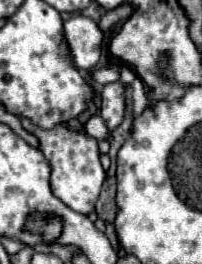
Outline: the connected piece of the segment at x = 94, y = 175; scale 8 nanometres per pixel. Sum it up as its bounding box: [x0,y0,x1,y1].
[21,117,105,215]

